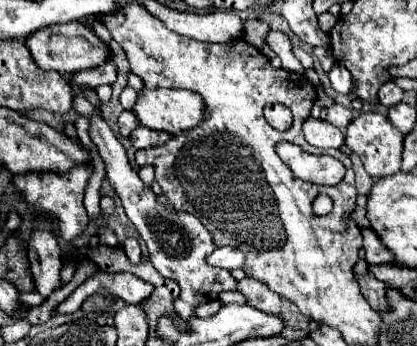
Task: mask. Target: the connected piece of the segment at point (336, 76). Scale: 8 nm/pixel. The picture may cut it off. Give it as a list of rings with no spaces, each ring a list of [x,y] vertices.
[[[335,65],[331,71],[329,71],[329,81],[331,81],[331,87],[339,93],[349,93],[351,91],[351,75],[347,75],[347,69]]]

